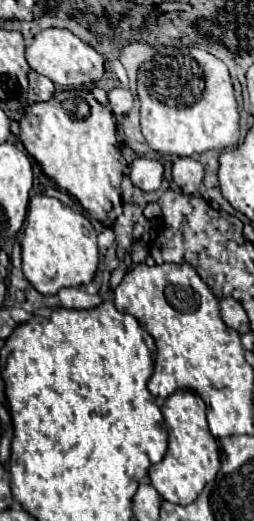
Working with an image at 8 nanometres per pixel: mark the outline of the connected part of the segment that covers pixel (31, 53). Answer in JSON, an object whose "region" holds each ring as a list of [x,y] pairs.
{"region":[[[49,28],[49,30],[39,32],[33,38],[33,42],[27,46],[25,58],[31,66],[31,70],[35,70],[37,74],[43,74],[43,76],[51,78],[55,84],[73,86],[73,88],[101,80],[103,70],[105,70],[103,68],[105,58],[95,48],[81,42],[69,30],[61,30],[61,28]]]}

